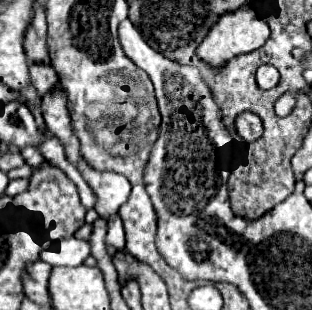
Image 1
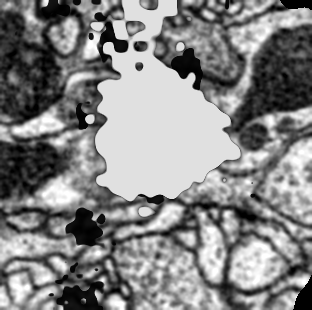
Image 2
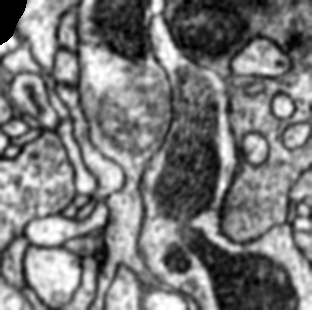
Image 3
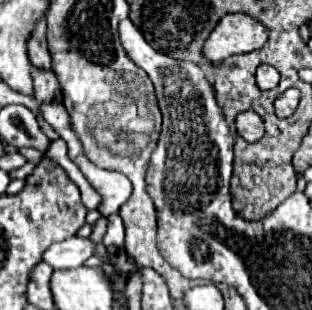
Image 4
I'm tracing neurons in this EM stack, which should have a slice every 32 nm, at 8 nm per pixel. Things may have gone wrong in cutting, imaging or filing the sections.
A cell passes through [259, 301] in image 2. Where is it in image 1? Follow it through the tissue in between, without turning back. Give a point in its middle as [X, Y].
[37, 281]

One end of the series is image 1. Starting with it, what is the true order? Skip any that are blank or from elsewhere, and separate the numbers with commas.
1, 4, 3, 2

